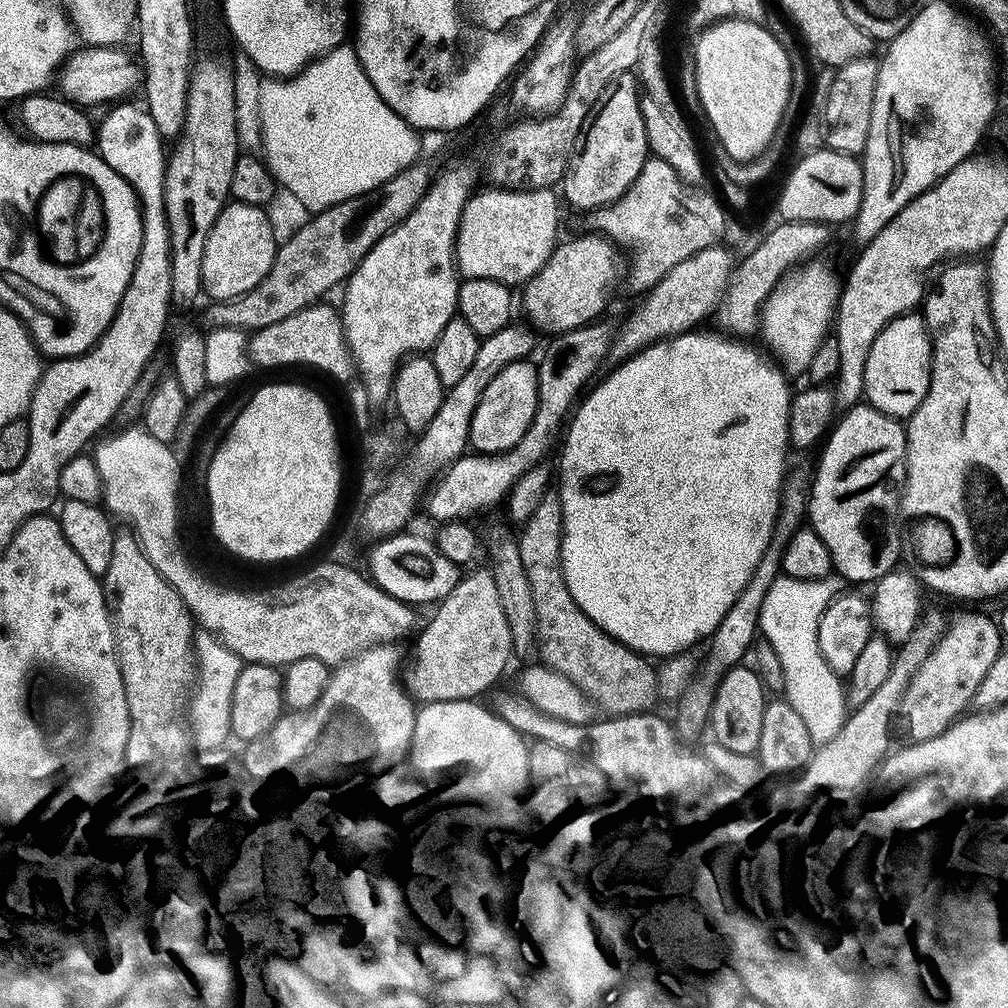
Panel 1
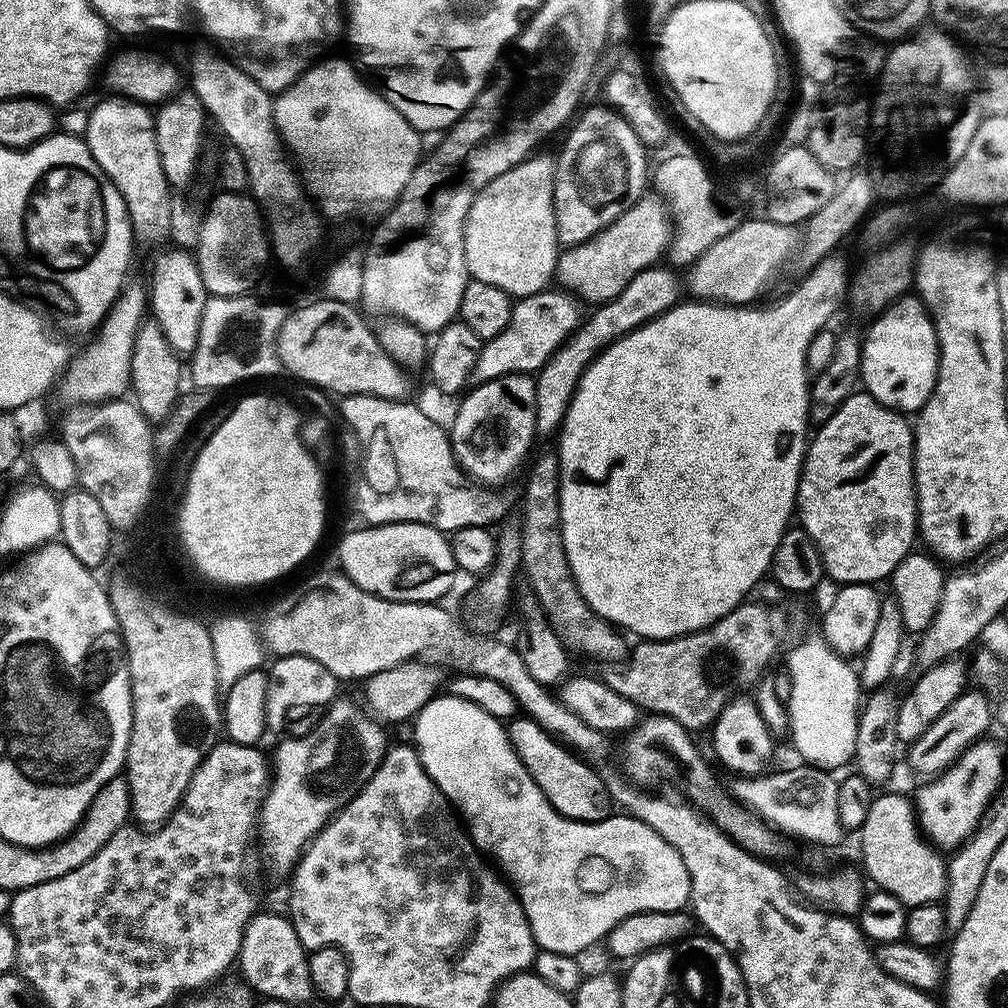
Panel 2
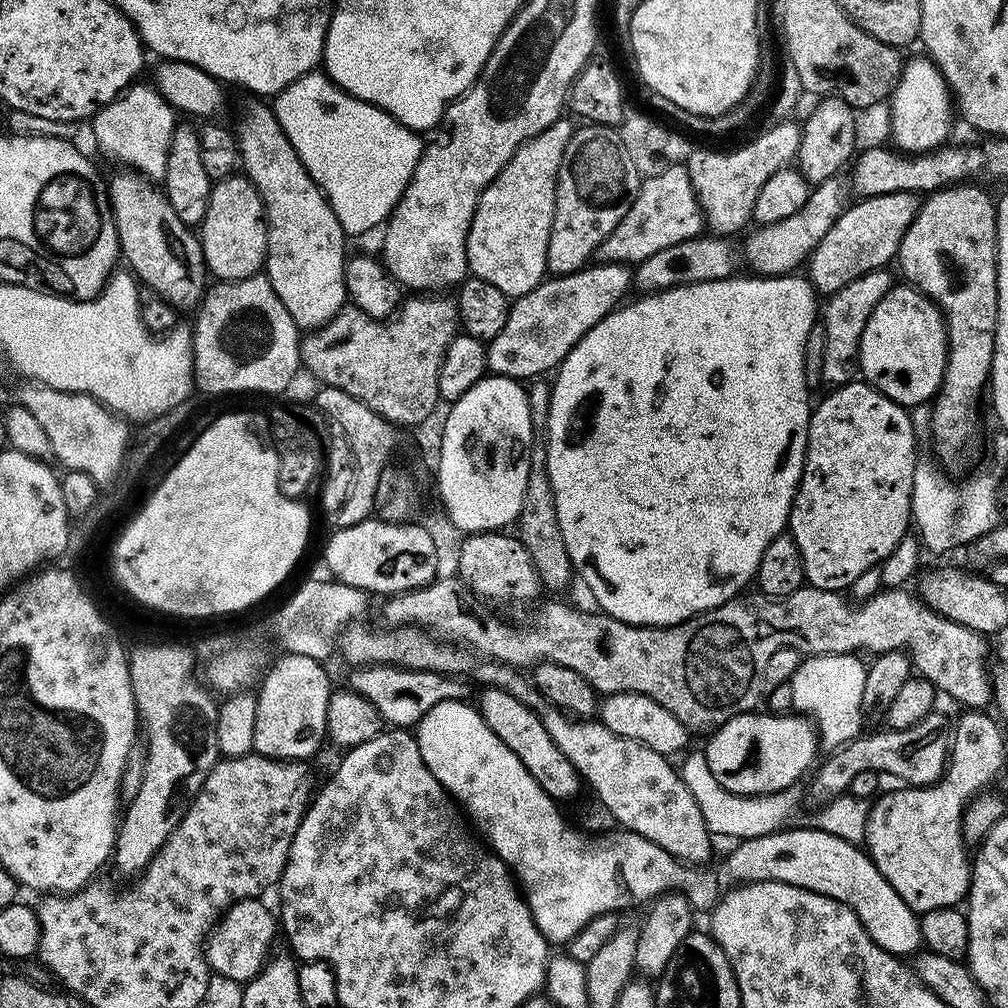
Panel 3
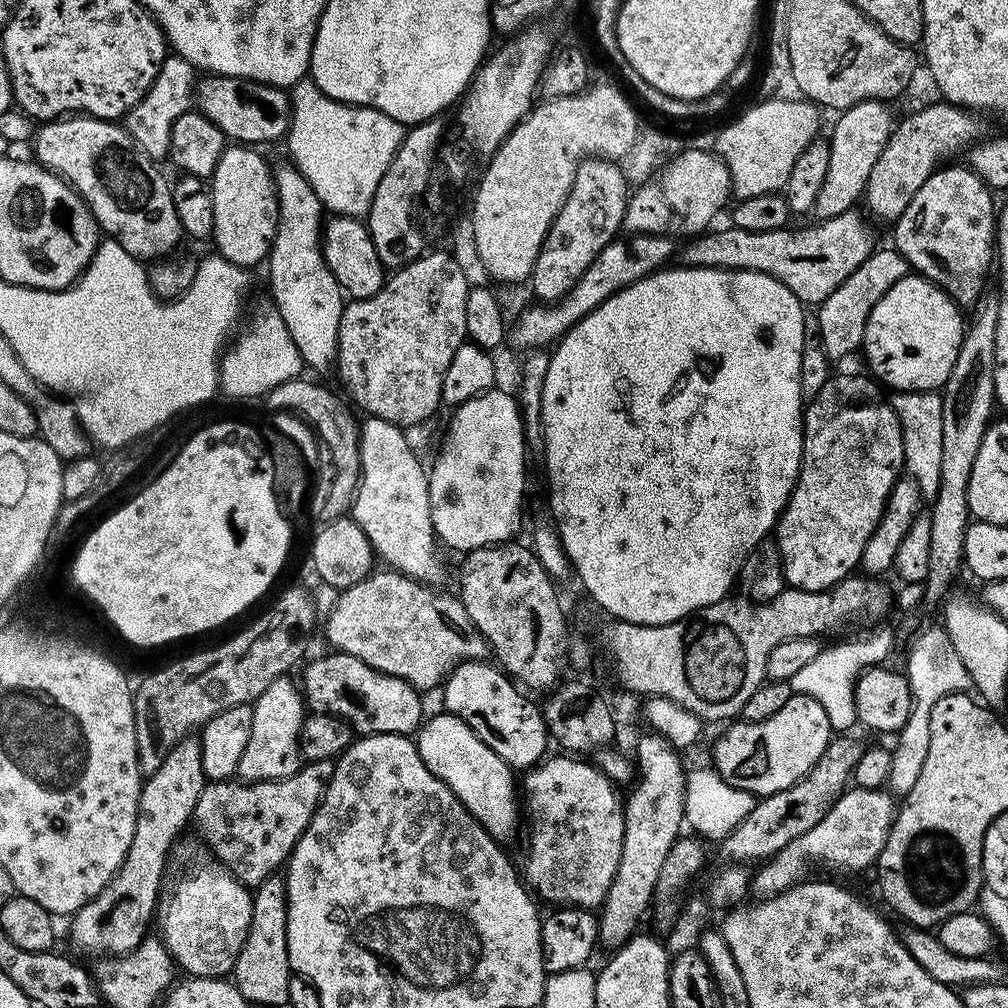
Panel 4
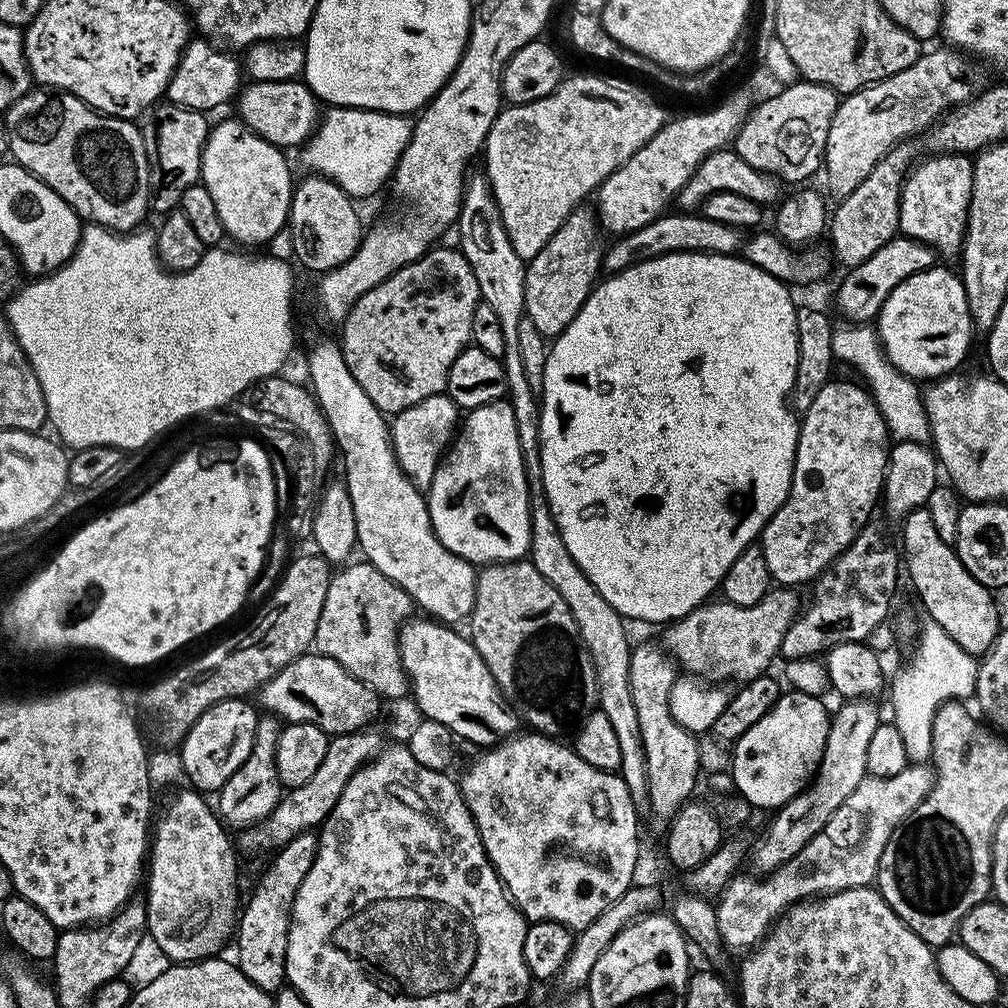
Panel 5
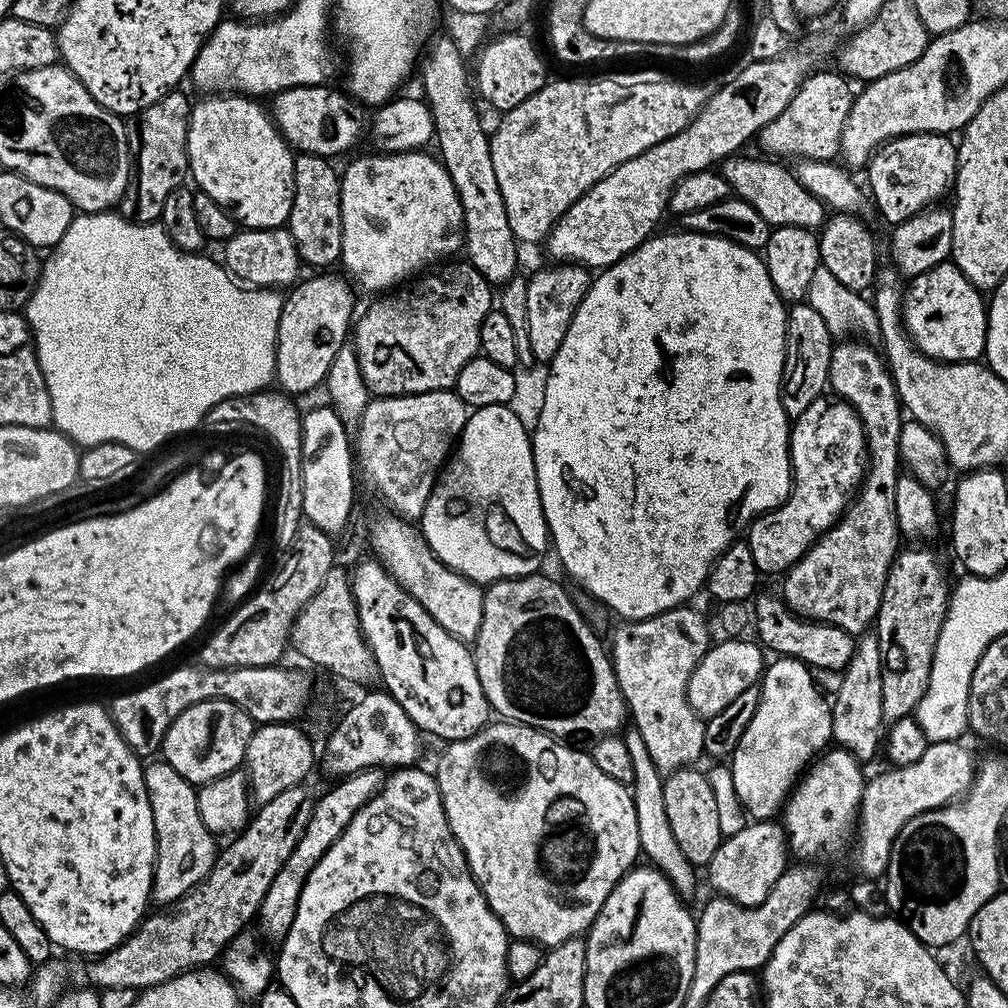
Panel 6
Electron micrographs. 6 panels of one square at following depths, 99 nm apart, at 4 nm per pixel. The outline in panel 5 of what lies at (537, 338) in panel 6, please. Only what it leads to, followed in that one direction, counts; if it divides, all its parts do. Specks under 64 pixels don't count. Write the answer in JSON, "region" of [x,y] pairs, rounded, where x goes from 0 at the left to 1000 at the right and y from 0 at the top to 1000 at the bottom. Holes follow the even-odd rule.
{"region":[[[586,205],[583,206],[570,206],[548,233],[546,240],[542,240],[542,244],[538,244],[538,248],[534,248],[534,252],[530,252],[530,256],[523,259],[520,267],[520,312],[526,319],[530,319],[530,327],[534,327],[534,331],[542,335],[556,333],[558,327],[562,327],[562,323],[569,319],[573,308],[577,308],[581,296],[591,285],[597,270],[597,259],[601,249],[600,243],[595,243],[597,227],[593,221],[592,211]]]}

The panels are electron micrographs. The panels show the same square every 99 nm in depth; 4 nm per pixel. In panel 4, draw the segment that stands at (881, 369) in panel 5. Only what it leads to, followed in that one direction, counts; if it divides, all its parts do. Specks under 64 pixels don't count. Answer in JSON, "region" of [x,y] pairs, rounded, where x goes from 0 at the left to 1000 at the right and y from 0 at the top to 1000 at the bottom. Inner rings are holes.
{"region":[[[889,389],[883,400],[895,423],[897,464],[909,479],[914,493],[924,498],[929,495],[935,474],[935,399],[936,392],[927,389]]]}

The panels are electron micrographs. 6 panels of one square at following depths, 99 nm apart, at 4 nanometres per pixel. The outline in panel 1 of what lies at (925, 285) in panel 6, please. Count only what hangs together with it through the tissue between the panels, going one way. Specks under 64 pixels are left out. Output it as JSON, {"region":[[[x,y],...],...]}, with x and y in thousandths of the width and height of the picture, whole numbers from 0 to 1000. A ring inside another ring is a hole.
{"region":[[[913,312],[892,313],[867,335],[863,351],[859,355],[857,392],[860,400],[881,413],[900,415],[919,395],[919,387],[925,374],[925,334]]]}

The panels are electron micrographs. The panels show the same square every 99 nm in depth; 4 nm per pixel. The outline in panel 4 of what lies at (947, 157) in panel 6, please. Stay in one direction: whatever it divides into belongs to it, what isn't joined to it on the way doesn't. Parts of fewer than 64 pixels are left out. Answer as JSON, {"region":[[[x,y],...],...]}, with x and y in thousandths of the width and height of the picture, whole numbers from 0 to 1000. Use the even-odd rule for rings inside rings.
{"region":[[[934,165],[925,172],[915,188],[903,196],[903,204],[887,219],[889,239],[887,245],[899,256],[906,271],[918,274],[927,280],[953,307],[960,308],[971,303],[977,293],[976,281],[980,278],[980,265],[986,262],[986,239],[990,234],[990,206],[984,203],[985,188],[976,182],[976,178],[959,165],[940,167]]]}

